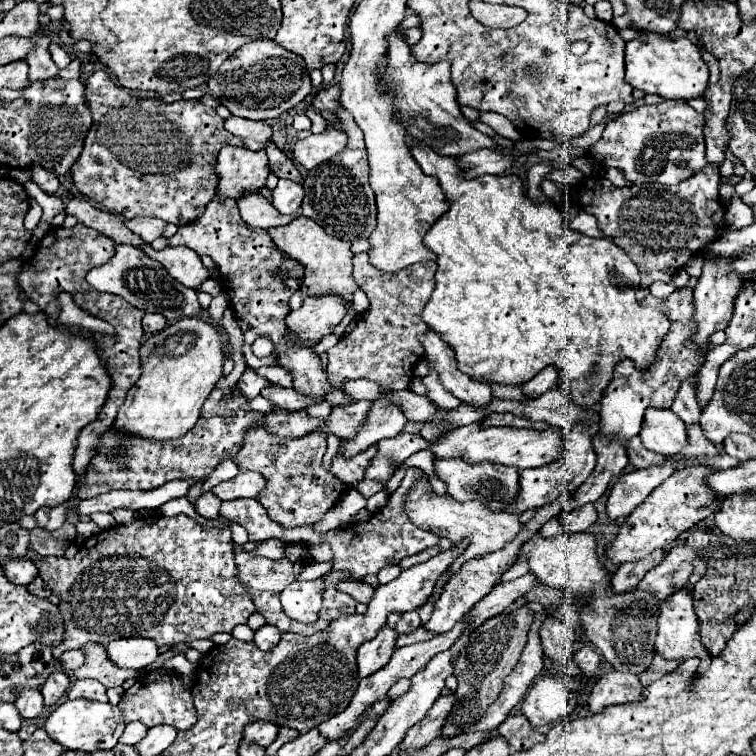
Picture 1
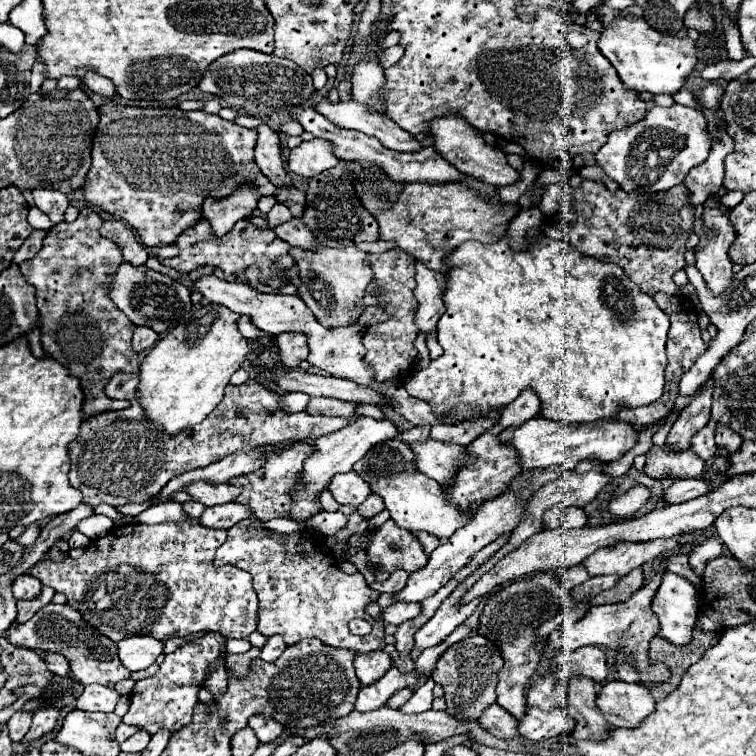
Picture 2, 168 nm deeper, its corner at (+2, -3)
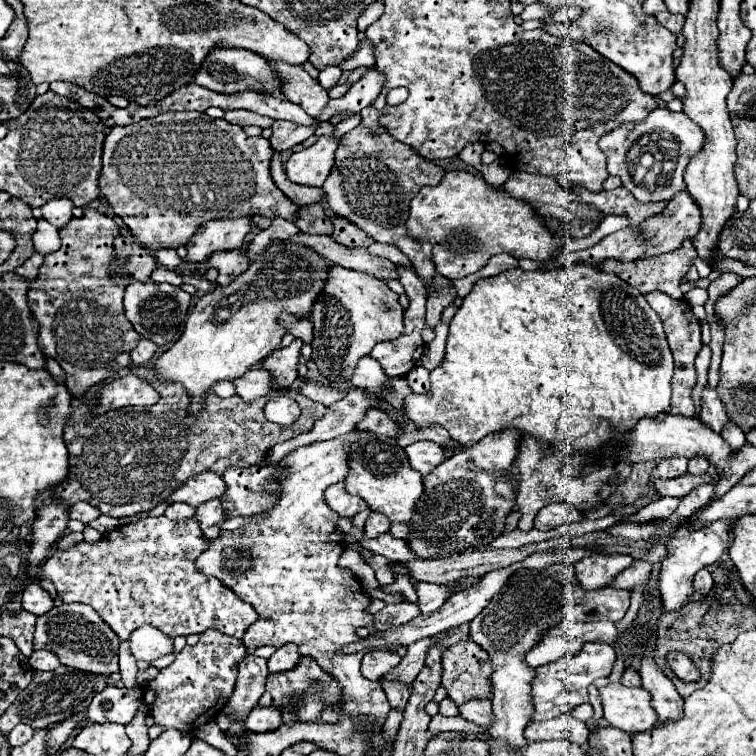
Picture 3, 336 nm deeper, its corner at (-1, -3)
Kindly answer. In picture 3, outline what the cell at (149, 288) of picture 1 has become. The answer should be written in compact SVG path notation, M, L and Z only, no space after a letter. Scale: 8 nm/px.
M132 279L124 291L124 313L140 337L154 341L156 345L166 345L178 337L190 307L190 299L192 297L186 291L170 283L136 283L136 279Z

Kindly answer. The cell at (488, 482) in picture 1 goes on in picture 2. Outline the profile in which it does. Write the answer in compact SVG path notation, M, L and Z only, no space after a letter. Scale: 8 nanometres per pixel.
M417 441L409 445L415 453L415 467L417 471L425 473L427 477L435 479L437 483L449 483L457 469L469 463L469 455L463 447L441 443L441 441Z

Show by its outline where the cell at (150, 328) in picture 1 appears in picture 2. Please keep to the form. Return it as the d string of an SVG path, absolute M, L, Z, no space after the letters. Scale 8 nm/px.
M135 327L135 331L133 331L133 341L131 341L133 351L135 351L135 353L143 353L145 349L153 347L153 345L157 343L157 339L159 339L159 335L157 335L155 331L151 331L149 327Z

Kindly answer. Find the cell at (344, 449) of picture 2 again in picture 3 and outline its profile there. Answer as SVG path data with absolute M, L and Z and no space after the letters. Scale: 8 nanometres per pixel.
M354 429L348 435L298 447L288 453L282 461L282 465L288 467L286 479L268 487L268 491L280 491L280 503L256 525L222 531L222 535L210 543L208 551L196 559L196 567L204 575L218 577L244 601L254 605L260 617L244 633L242 641L248 649L294 643L300 655L314 657L320 667L340 681L344 691L342 711L348 715L370 715L374 727L380 729L390 711L382 685L368 681L360 673L360 665L340 665L340 647L360 641L356 629L372 629L374 615L366 613L370 597L362 591L358 577L350 569L338 567L338 559L344 551L342 537L330 537L338 531L338 515L324 503L326 487L346 479L348 459L356 443L358 431Z

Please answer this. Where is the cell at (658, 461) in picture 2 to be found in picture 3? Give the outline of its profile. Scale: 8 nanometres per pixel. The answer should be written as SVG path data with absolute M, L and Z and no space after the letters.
M684 473L676 479L654 479L654 487L658 491L658 495L670 495L670 497L682 497L688 495L694 487L702 485L702 483L712 483L714 477L704 473L704 475L692 475L692 473Z

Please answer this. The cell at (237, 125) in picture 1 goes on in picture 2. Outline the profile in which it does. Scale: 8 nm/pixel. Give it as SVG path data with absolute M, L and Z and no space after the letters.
M267 125L257 127L257 133L259 133L259 139L257 139L257 147L255 147L255 161L261 169L261 173L277 187L291 187L293 181L283 167L277 133L273 129L269 129Z

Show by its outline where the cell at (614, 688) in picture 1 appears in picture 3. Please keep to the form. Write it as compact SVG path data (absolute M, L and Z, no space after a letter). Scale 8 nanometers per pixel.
M610 683L600 689L604 719L626 733L638 733L652 729L658 719L652 711L652 697L642 687L624 687L622 683Z

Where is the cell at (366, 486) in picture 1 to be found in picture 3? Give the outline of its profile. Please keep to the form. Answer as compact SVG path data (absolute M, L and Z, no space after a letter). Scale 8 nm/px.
M370 513L368 519L366 519L366 535L372 539L372 537L378 537L380 533L386 533L390 529L390 521L384 519L384 515L380 513Z

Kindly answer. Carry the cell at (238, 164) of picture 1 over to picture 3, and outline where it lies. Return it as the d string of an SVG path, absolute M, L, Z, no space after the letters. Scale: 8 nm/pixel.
M250 217L240 219L212 219L196 231L188 241L186 261L204 261L214 251L236 249L244 243L244 237L250 231Z

